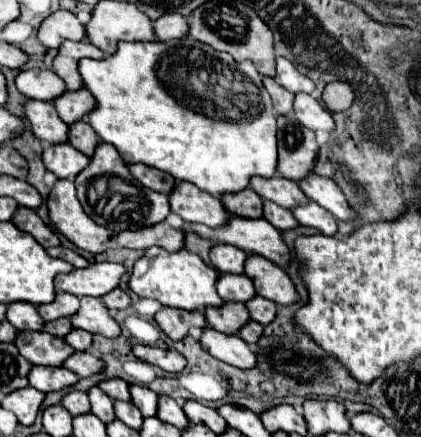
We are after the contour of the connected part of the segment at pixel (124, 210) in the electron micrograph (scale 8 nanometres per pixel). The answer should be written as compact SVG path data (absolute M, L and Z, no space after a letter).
M100 142L96 146L94 156L90 158L88 168L80 172L74 178L78 200L84 208L84 212L100 226L106 226L110 232L120 232L120 230L136 230L144 226L158 224L166 220L170 212L168 204L168 194L160 194L156 190L144 188L134 176L128 172L124 160L120 160L120 154L112 148L112 144Z

